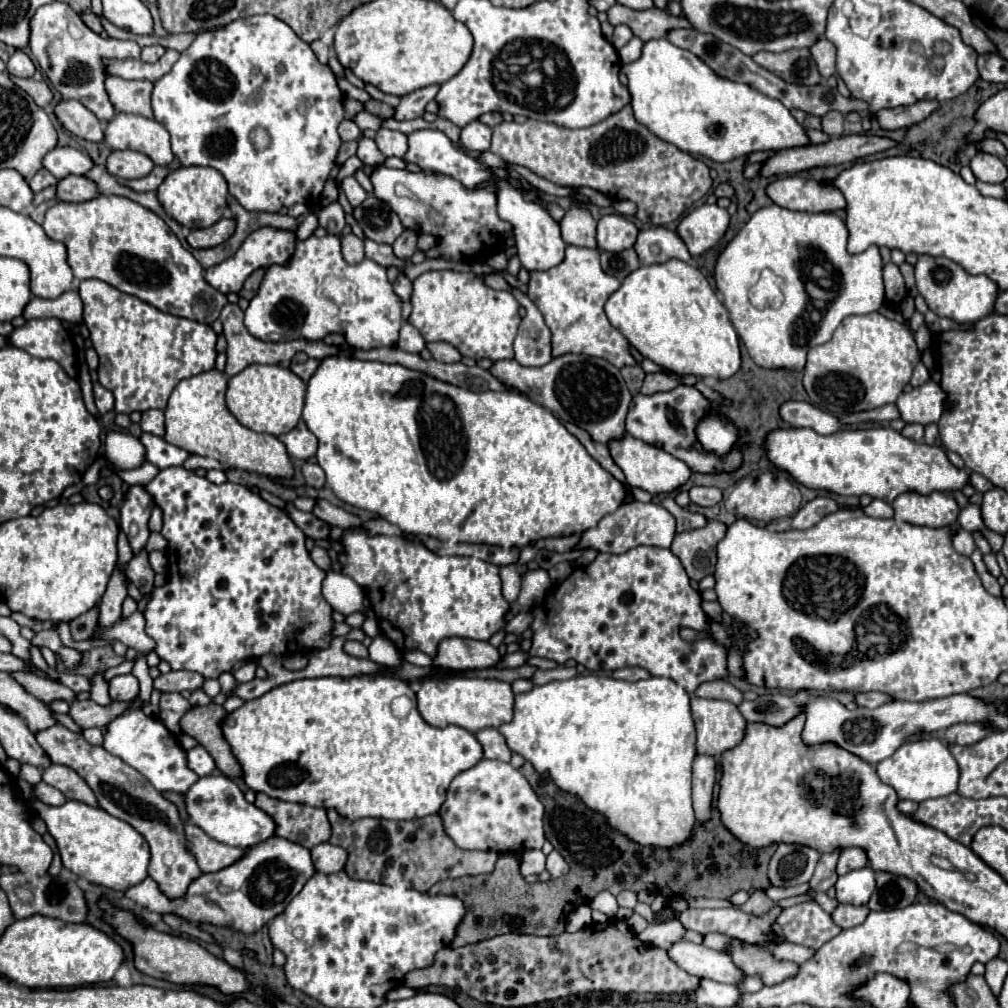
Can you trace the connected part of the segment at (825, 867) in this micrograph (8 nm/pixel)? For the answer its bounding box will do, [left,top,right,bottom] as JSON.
[809,848,841,892]

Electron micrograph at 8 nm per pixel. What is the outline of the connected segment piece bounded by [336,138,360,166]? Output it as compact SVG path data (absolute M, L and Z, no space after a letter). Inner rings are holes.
M358 138L355 141L351 142L343 142L340 149L339 153L336 158L336 165L340 166L344 164L344 162L350 158L351 156L356 154L357 151L357 144L359 142L360 138Z

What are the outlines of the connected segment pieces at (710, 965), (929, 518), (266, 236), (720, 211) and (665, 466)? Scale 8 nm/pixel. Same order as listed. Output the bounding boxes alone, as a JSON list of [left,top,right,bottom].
[[667,940,745,986],[893,492,959,528],[205,228,295,294],[677,204,729,256],[607,434,691,494]]

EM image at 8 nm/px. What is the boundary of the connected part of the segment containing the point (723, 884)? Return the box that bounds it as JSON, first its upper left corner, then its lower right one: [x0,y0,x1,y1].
[429,762,771,948]

